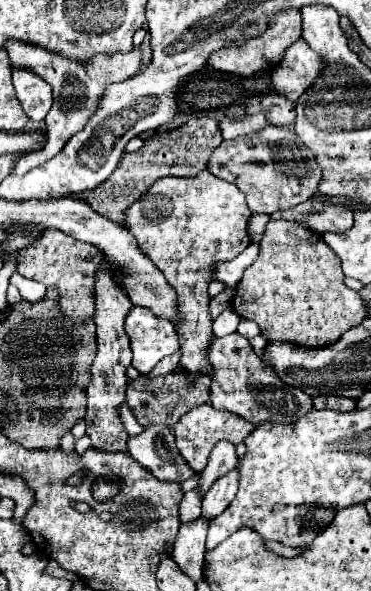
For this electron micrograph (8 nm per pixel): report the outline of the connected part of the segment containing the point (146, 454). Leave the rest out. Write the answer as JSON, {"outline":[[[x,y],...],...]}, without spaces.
{"outline":[[[163,425],[145,427],[137,437],[129,437],[129,455],[159,481],[183,483],[197,475],[181,457],[173,433]]]}

